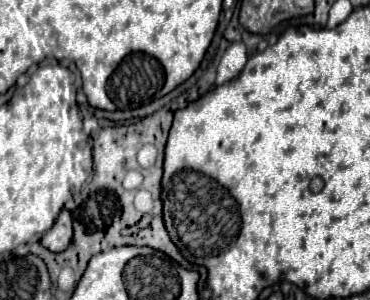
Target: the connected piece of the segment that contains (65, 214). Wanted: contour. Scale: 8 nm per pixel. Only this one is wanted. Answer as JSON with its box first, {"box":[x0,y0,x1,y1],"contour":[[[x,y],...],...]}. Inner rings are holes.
{"box":[41,209,73,253],"contour":[[[63,209],[55,221],[55,225],[41,237],[41,245],[53,253],[65,251],[73,239],[73,219],[67,209]]]}

